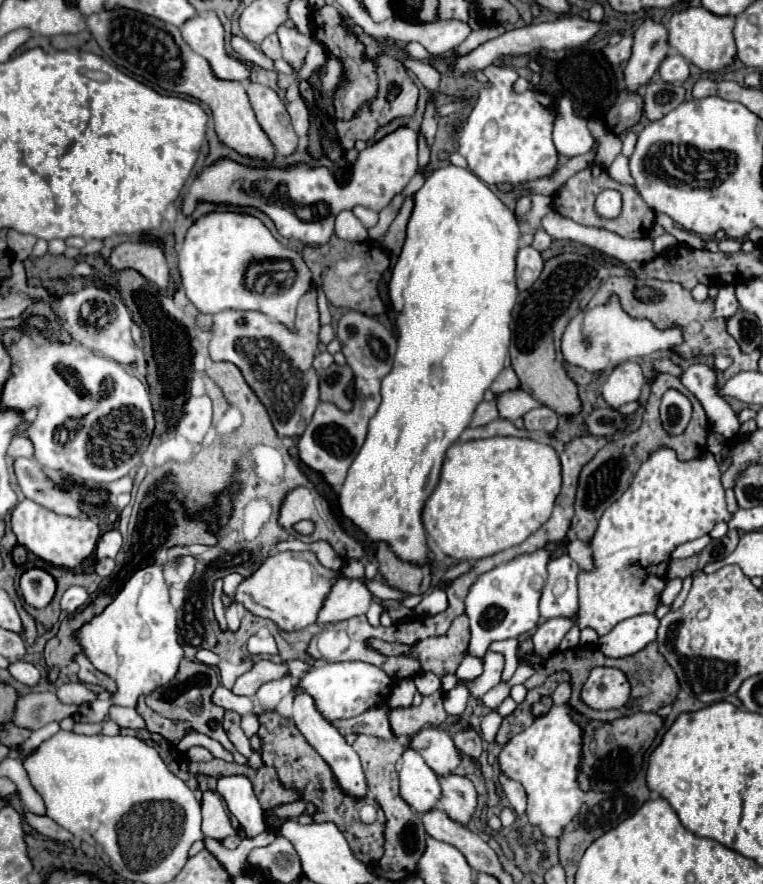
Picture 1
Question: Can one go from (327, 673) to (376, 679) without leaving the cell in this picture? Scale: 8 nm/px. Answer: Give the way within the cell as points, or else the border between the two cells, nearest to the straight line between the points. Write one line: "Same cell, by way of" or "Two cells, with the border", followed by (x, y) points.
Same cell, by way of (352, 671)

